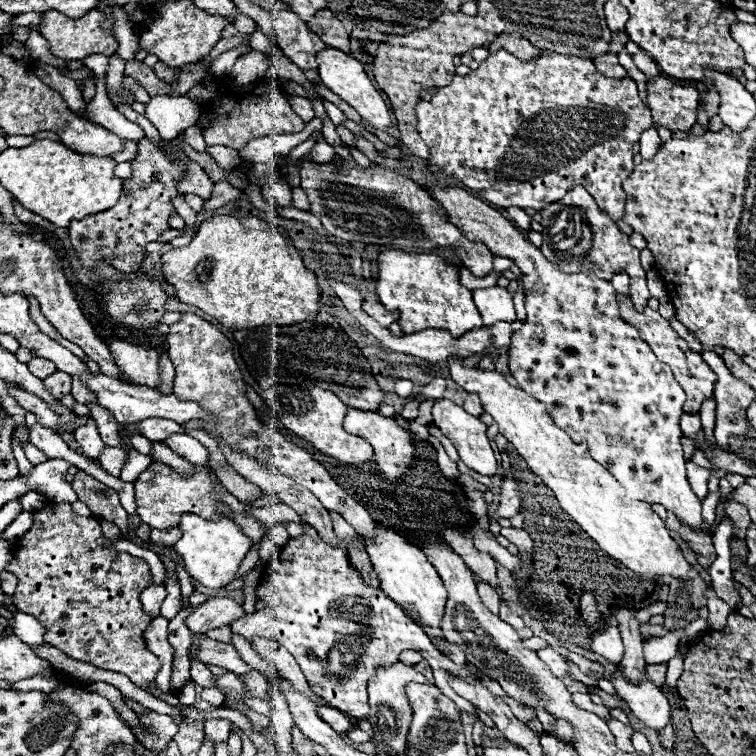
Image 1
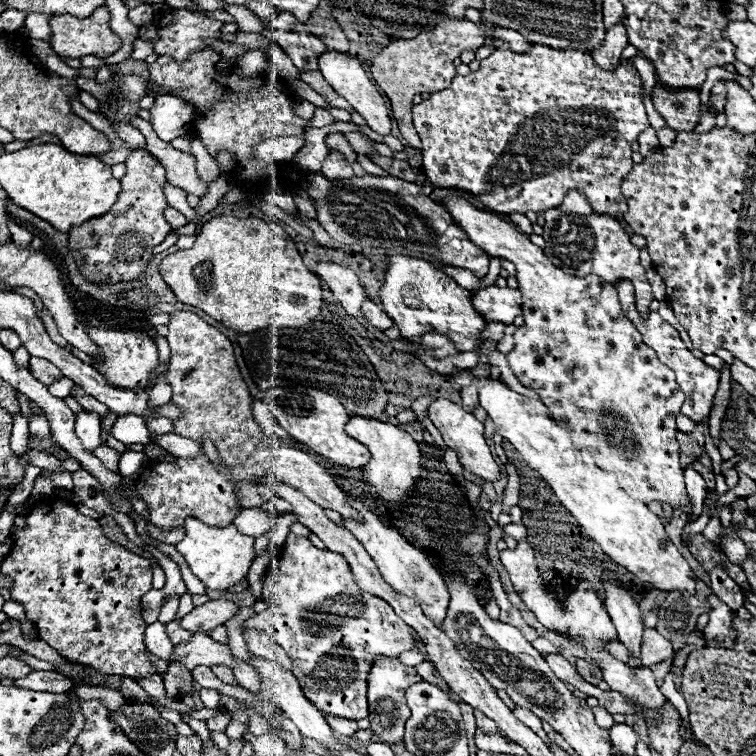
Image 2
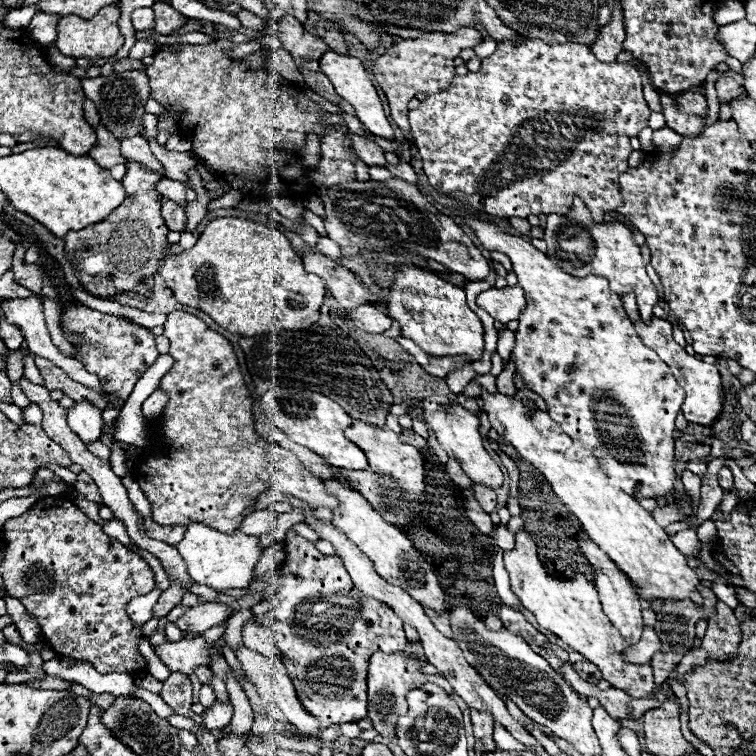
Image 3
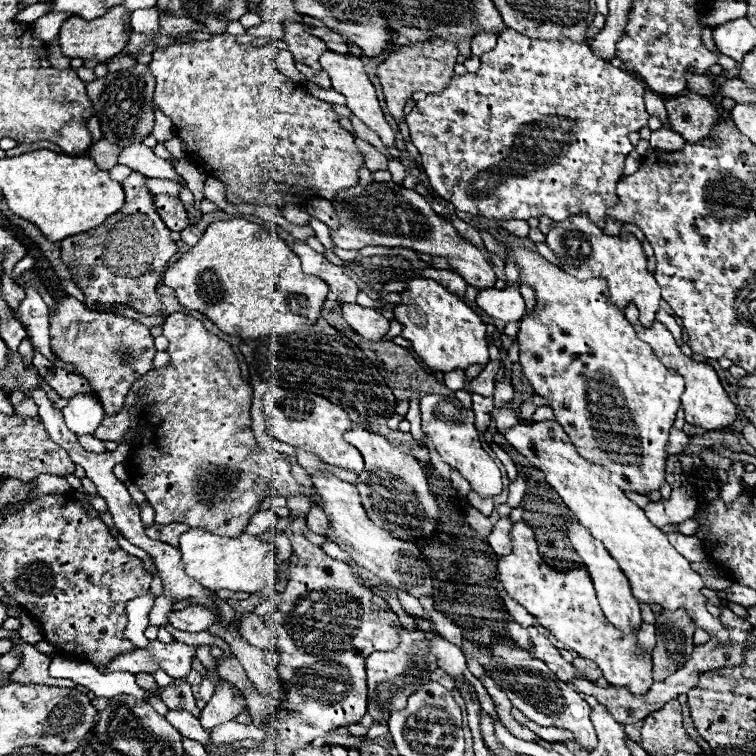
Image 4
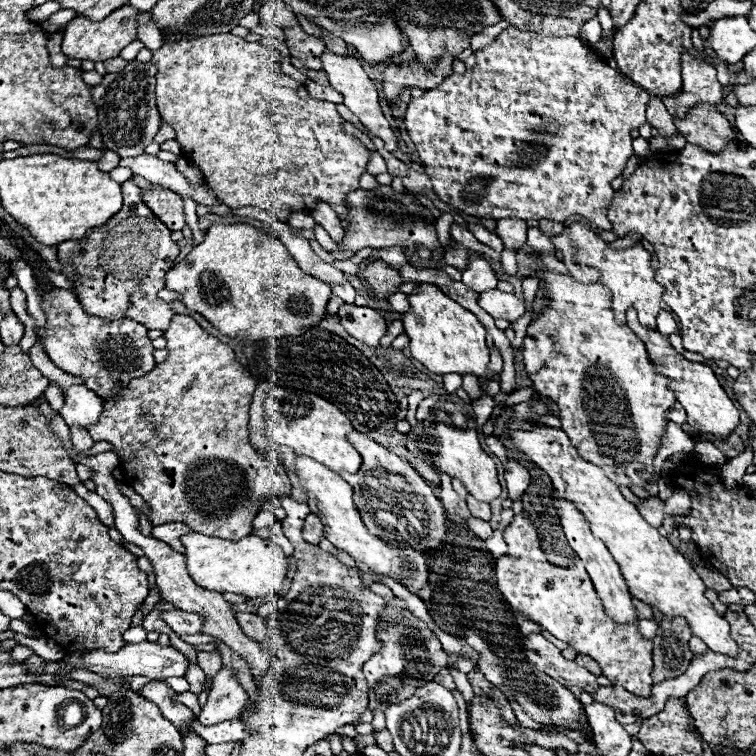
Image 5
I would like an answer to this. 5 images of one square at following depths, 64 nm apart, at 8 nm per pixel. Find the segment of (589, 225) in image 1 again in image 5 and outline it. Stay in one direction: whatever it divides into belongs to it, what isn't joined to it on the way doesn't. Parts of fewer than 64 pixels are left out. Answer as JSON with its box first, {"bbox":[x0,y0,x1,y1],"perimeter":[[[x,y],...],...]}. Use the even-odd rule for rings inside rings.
{"bbox":[554,224,664,328],"perimeter":[[[572,224],[564,228],[560,236],[554,236],[556,250],[564,254],[564,264],[572,278],[584,284],[600,282],[612,292],[612,308],[616,312],[616,322],[624,324],[624,312],[634,308],[642,326],[656,328],[656,316],[660,312],[660,302],[664,296],[664,286],[656,282],[656,272],[652,268],[652,256],[640,244],[628,250],[610,250],[604,240],[600,240],[588,226]]]}

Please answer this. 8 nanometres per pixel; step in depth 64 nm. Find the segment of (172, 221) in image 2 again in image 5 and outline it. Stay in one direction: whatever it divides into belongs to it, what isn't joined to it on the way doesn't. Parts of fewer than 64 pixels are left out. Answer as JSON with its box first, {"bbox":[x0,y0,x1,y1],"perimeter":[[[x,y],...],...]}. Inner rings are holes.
{"bbox":[140,188,184,230],"perimeter":[[[140,188],[144,204],[170,228],[182,230],[184,228],[184,204],[182,198],[170,190],[150,190]]]}

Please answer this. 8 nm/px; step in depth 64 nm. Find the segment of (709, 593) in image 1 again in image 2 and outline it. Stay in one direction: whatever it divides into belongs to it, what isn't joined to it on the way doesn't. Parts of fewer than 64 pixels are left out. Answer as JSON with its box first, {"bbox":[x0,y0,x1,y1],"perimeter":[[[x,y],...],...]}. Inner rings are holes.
{"bbox":[704,594,736,644],"perimeter":[[[714,594],[708,598],[708,602],[712,604],[712,612],[710,612],[708,626],[704,628],[704,640],[732,644],[736,640],[736,632],[732,626],[734,612],[722,600],[718,600]]]}

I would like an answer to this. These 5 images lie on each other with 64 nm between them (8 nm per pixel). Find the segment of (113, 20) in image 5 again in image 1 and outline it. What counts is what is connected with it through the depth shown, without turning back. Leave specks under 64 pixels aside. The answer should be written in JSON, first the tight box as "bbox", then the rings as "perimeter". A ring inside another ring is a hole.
{"bbox":[40,10,118,60],"perimeter":[[[48,10],[42,16],[40,34],[50,42],[50,52],[62,60],[84,60],[90,54],[104,54],[112,56],[118,48],[118,42],[112,34],[106,34],[102,30],[102,22],[106,20],[106,14],[102,10],[90,10],[82,18],[68,18],[56,10]]]}

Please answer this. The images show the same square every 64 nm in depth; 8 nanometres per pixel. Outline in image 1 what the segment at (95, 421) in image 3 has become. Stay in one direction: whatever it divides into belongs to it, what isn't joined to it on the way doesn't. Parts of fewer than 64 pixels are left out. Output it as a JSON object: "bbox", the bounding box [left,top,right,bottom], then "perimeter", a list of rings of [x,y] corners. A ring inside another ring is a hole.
{"bbox":[74,418,106,458],"perimeter":[[[88,418],[82,426],[78,426],[74,430],[74,436],[76,436],[76,442],[78,446],[82,448],[84,454],[88,454],[90,458],[98,458],[102,448],[106,446],[102,440],[100,440],[100,434],[98,434],[98,426],[92,418]]]}

